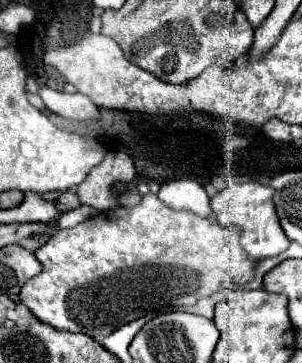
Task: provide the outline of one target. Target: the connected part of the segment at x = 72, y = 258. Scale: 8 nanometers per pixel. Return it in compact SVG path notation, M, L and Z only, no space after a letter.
M148 193L144 195L142 203L134 209L126 209L126 207L116 207L112 211L108 211L106 215L100 213L72 229L60 229L42 249L36 251L36 259L42 263L43 269L40 275L36 275L34 279L26 281L26 285L20 289L20 301L32 311L32 315L56 329L66 329L66 331L72 331L72 333L78 333L78 329L82 329L82 325L78 325L78 317L74 317L74 297L78 297L78 293L82 293L82 287L78 285L94 285L94 281L102 281L102 277L110 277L110 273L118 273L118 269L146 269L146 265L162 265L162 269L182 269L182 273L190 273L190 281L194 281L194 301L198 299L204 299L204 297L210 297L214 295L216 291L220 289L228 289L232 285L244 285L250 281L250 277L254 277L254 261L250 261L250 257L246 257L244 249L240 247L240 229L236 227L222 227L218 225L214 219L204 219L204 217L198 217L198 215L192 215L192 213L182 213L182 211L174 211L166 205L162 205L162 201L158 201L158 197L154 193Z

